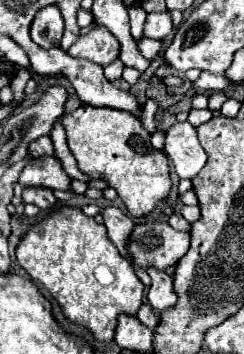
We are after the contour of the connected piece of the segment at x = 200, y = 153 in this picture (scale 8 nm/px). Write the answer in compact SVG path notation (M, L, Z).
M176 121L166 131L164 151L172 159L180 179L194 179L206 165L206 151L196 137L196 129L188 121Z

